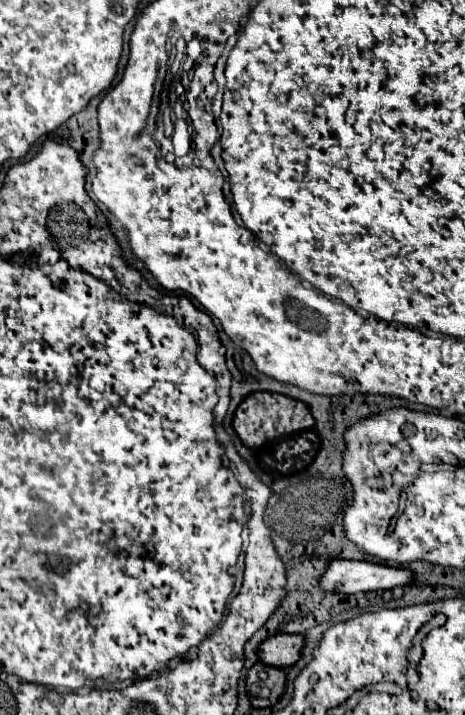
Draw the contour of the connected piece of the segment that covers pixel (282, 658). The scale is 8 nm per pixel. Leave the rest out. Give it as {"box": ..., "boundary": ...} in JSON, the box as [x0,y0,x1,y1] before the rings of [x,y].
{"box":[258,635,304,669],"boundary":[[[274,635],[258,645],[258,657],[262,663],[284,669],[300,659],[300,649],[304,645],[302,635]]]}

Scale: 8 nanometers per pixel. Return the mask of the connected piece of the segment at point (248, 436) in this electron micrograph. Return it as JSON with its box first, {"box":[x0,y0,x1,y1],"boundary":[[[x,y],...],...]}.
{"box":[232,393,314,447],"boundary":[[[252,393],[250,397],[246,397],[246,401],[238,405],[232,421],[234,431],[238,433],[238,437],[246,447],[262,447],[266,441],[308,429],[312,425],[314,425],[314,417],[310,415],[310,409],[306,403],[294,401],[278,393]]]}

